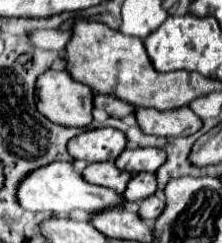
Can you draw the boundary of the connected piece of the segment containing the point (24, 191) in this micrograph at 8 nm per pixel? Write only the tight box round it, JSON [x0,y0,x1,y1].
[17,161,125,215]

